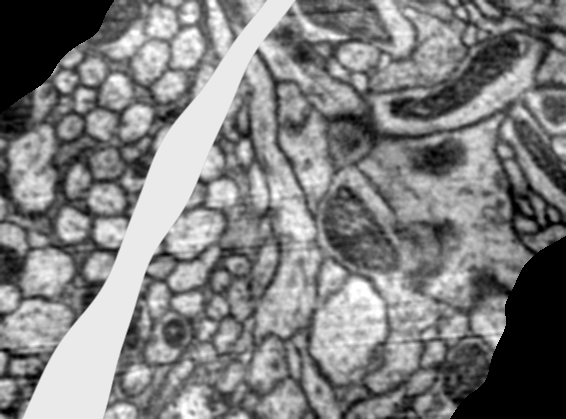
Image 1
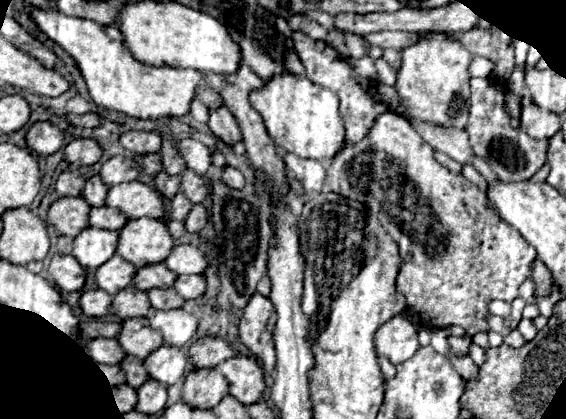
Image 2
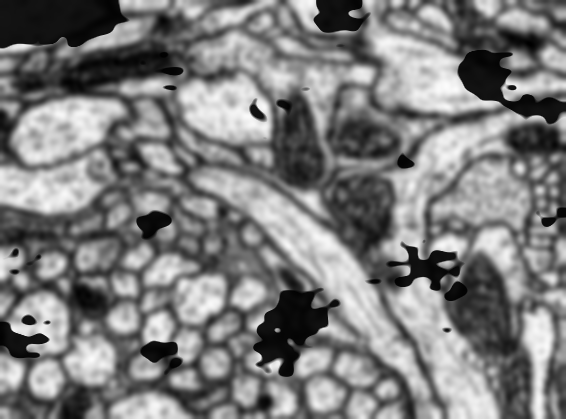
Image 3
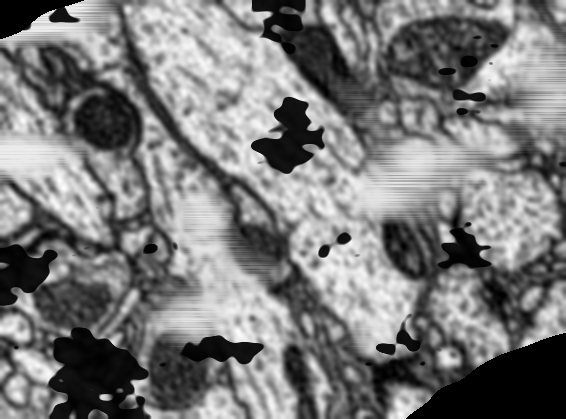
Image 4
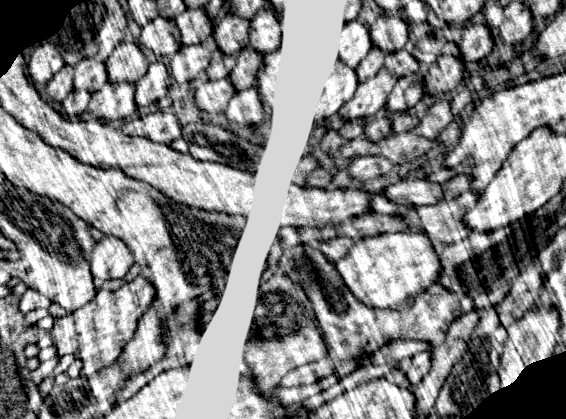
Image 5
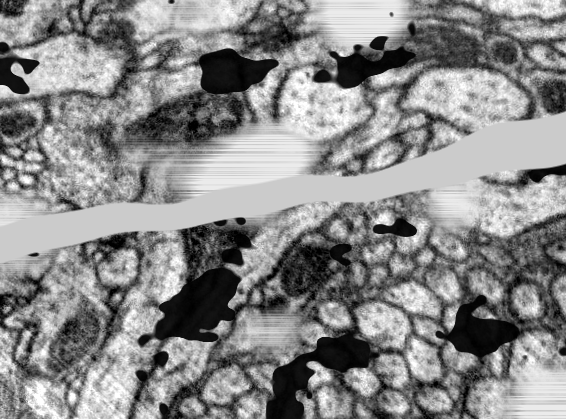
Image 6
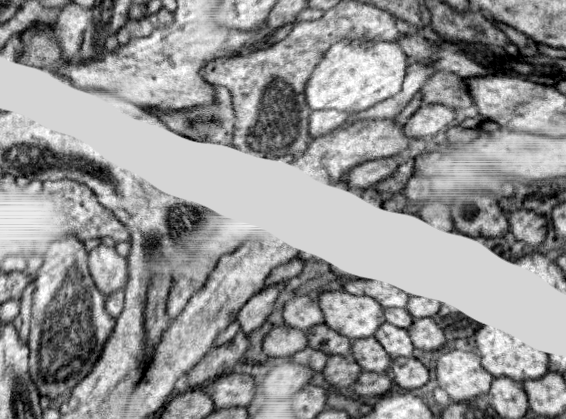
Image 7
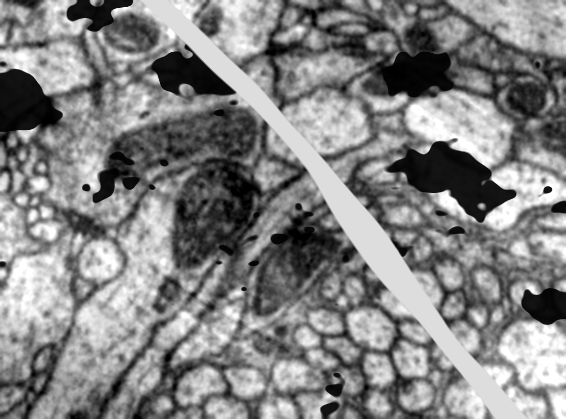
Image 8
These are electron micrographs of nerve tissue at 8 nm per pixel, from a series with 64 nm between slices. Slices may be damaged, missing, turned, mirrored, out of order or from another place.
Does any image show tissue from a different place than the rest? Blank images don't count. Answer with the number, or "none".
4

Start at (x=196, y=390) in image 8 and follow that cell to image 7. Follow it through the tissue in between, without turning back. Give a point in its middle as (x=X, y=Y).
(x=184, y=412)

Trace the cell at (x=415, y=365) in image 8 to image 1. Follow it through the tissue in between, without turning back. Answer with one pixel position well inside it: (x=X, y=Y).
(x=109, y=235)

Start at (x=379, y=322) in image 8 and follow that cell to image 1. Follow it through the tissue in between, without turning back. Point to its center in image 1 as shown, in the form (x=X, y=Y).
(x=192, y=230)

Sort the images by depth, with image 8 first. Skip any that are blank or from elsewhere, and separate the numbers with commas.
8, 2, 6, 5, 3, 7, 1

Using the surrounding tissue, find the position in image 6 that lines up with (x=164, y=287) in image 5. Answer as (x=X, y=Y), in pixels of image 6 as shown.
(x=146, y=180)

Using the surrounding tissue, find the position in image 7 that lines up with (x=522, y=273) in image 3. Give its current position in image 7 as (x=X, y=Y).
(x=30, y=302)

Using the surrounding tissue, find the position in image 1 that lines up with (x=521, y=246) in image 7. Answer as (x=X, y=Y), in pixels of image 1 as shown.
(x=123, y=366)

